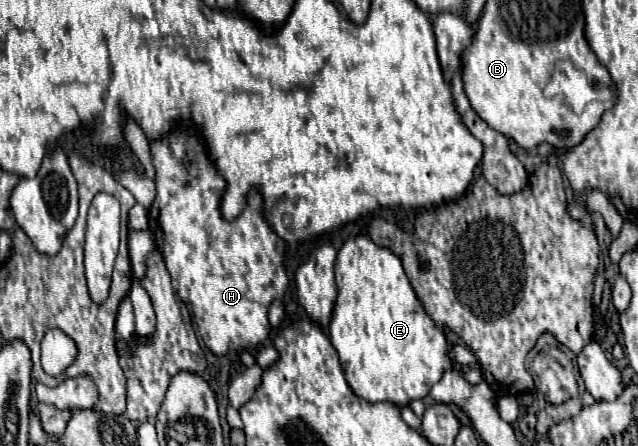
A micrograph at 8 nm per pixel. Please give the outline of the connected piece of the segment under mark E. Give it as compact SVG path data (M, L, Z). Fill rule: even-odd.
M358 235L341 246L335 264L335 280L339 294L331 314L329 338L333 348L339 352L339 362L349 388L371 404L389 400L397 406L407 406L413 400L425 398L431 386L441 380L443 372L451 368L451 360L447 358L443 330L421 306L409 278L403 272L401 260L391 254L391 250L373 244L366 235Z

